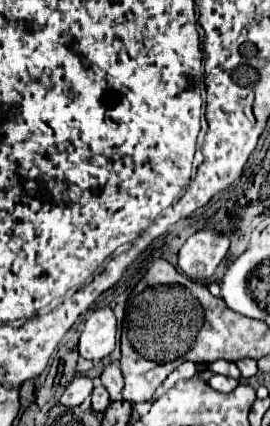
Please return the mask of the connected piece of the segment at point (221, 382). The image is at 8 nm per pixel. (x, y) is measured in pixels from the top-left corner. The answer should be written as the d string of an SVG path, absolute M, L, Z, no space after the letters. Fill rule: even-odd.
M213 376L209 380L209 386L215 388L217 392L225 392L227 394L227 392L233 392L239 386L239 380L233 380L229 376Z

